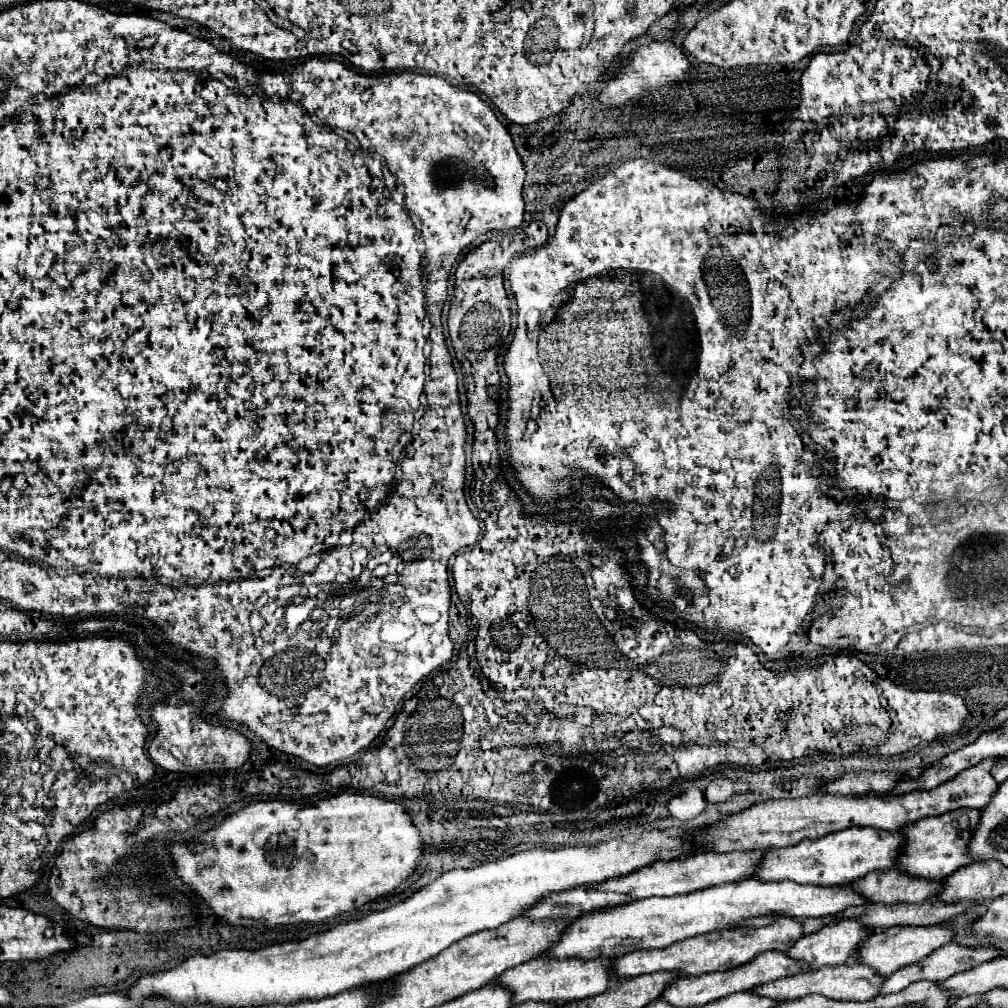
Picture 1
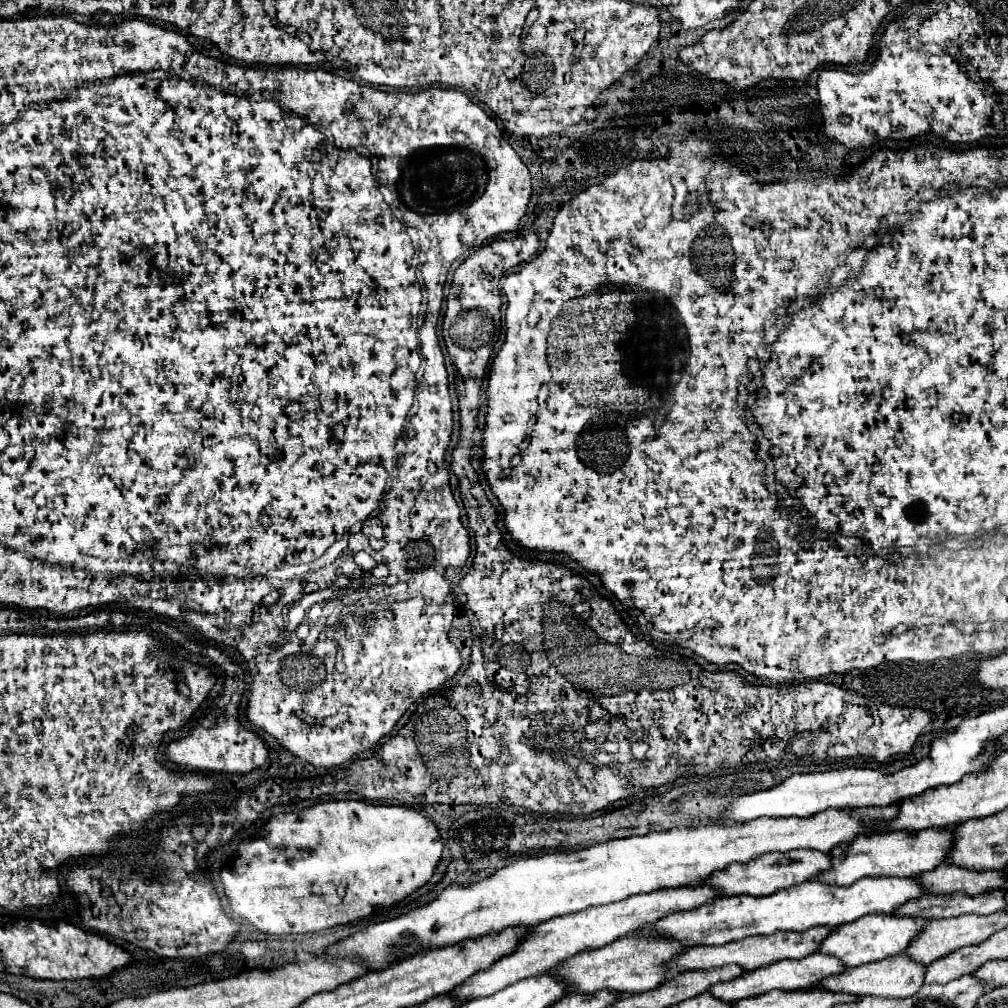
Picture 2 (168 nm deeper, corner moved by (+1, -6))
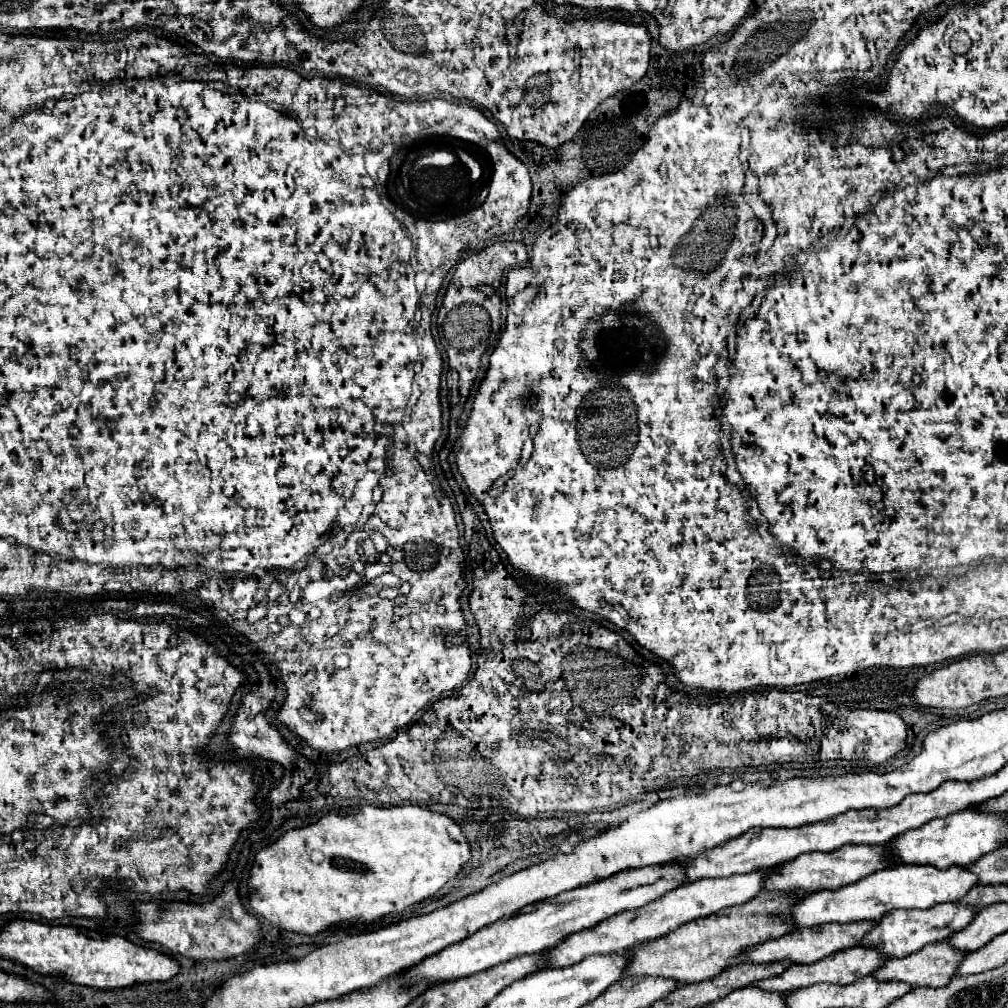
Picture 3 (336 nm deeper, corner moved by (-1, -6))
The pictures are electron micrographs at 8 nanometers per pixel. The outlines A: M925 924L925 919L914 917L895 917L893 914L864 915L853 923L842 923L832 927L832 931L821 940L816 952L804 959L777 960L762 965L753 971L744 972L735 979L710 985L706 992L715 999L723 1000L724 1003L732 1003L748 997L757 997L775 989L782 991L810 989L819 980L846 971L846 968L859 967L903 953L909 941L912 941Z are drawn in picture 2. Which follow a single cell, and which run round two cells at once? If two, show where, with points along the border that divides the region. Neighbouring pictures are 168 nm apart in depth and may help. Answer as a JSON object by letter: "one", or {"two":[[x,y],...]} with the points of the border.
{"A":{"two":[[816,952],[836,957],[845,968]]}}

